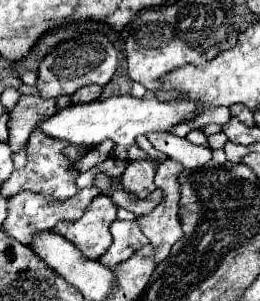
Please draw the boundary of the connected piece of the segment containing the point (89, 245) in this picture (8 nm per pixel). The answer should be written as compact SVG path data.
M98 195L78 221L60 221L56 231L72 241L88 259L100 259L112 245L110 223L116 219L116 205L106 195Z

